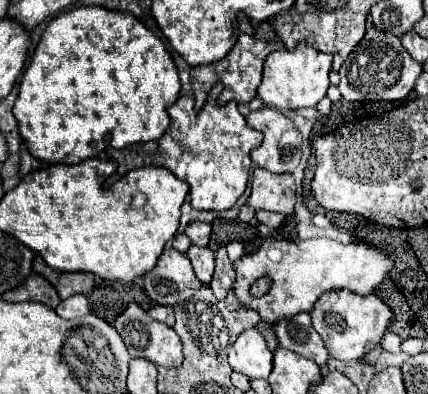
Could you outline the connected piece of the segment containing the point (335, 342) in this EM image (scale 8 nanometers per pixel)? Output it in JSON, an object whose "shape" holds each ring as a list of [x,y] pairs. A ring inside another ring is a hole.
{"shape":[[[335,289],[323,293],[317,299],[317,303],[309,315],[311,315],[315,331],[323,339],[323,345],[327,345],[329,355],[333,359],[351,361],[351,359],[361,359],[373,347],[379,345],[379,341],[381,341],[383,333],[387,331],[387,325],[393,317],[393,311],[377,295],[361,297],[347,289]]]}

